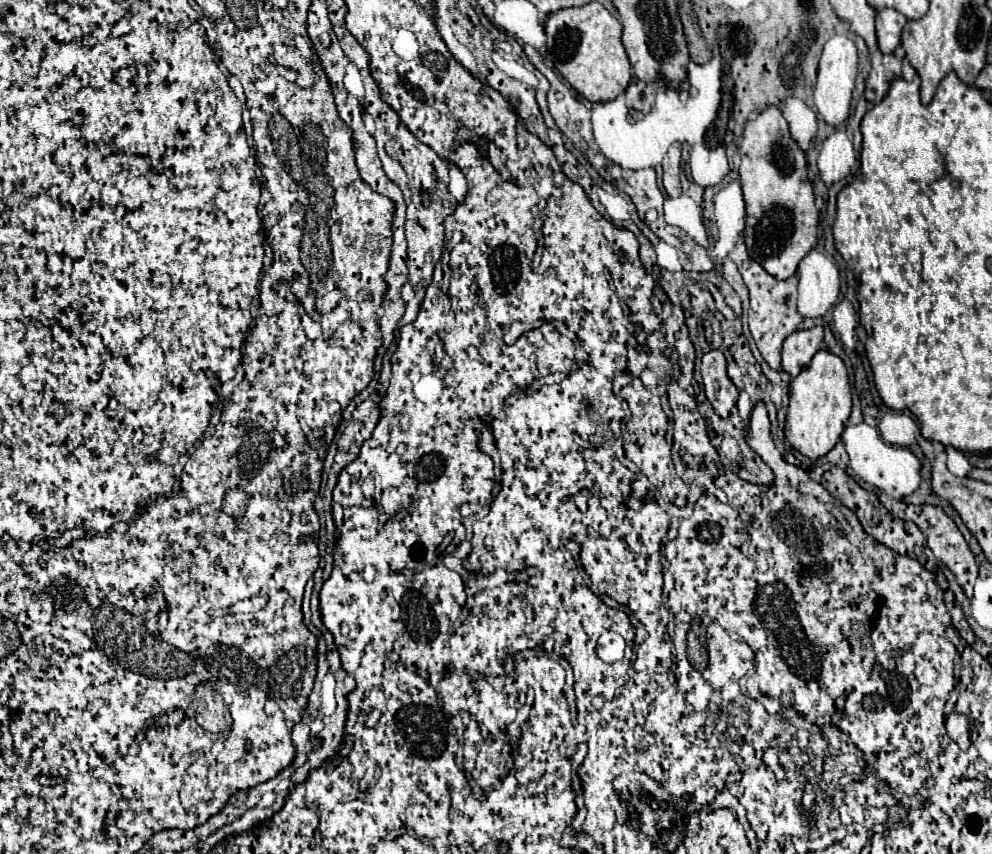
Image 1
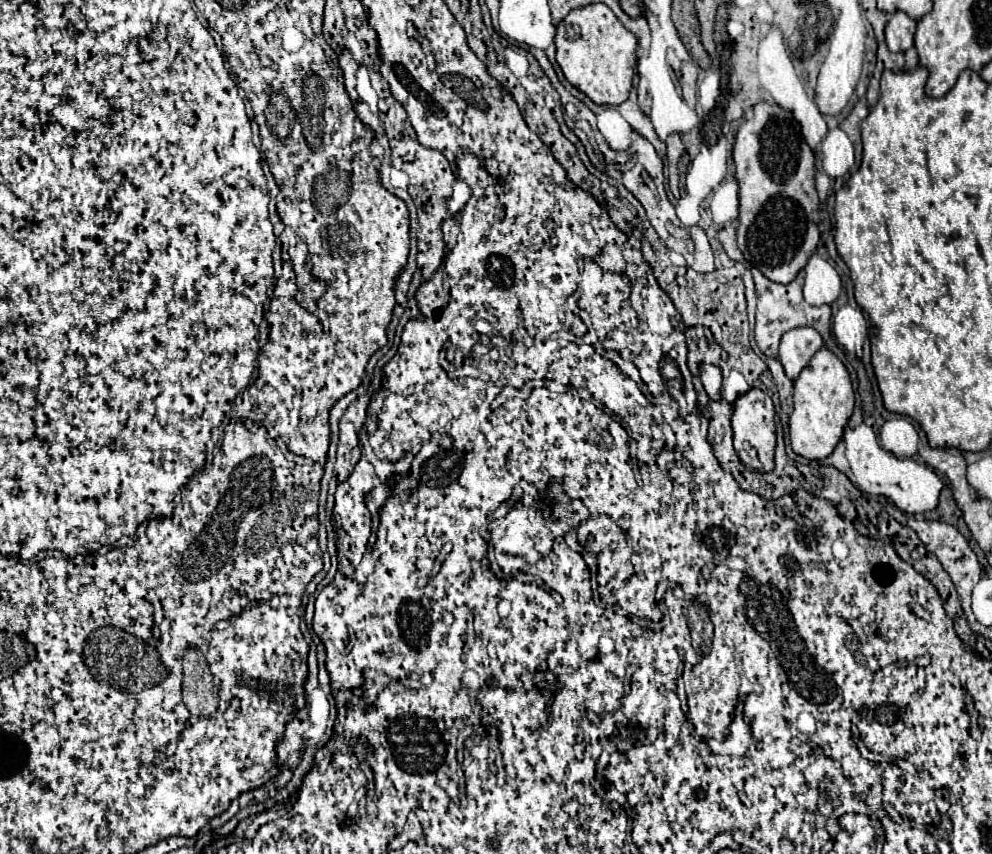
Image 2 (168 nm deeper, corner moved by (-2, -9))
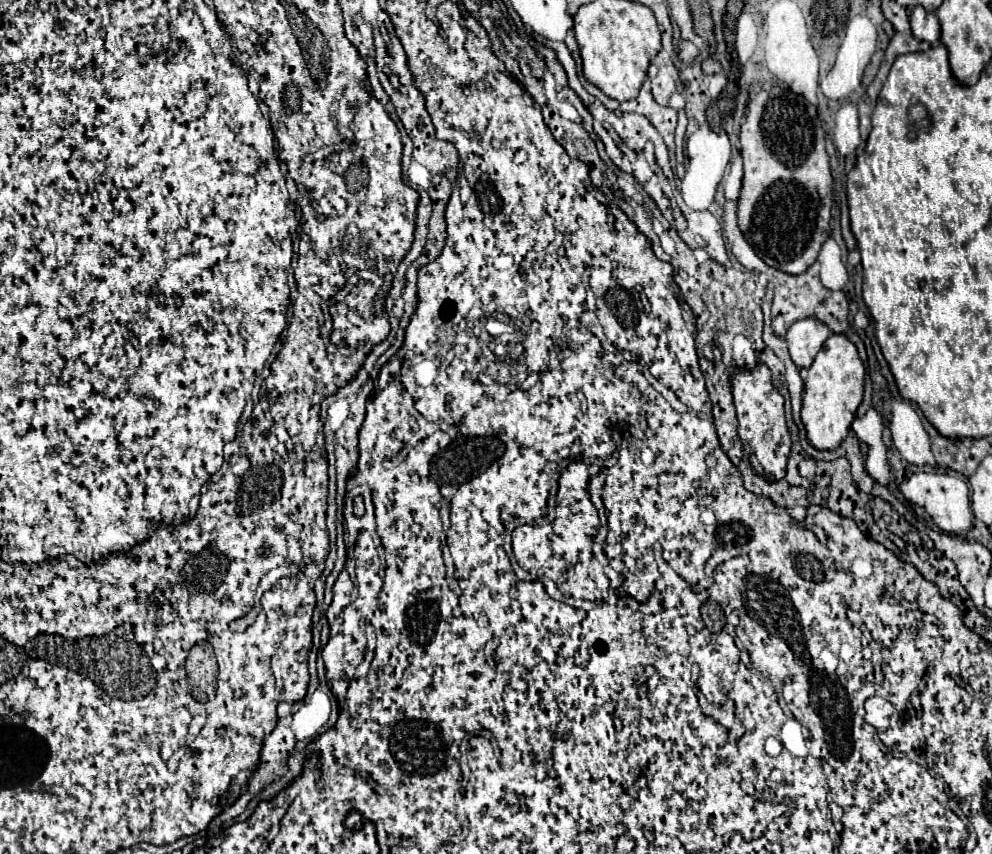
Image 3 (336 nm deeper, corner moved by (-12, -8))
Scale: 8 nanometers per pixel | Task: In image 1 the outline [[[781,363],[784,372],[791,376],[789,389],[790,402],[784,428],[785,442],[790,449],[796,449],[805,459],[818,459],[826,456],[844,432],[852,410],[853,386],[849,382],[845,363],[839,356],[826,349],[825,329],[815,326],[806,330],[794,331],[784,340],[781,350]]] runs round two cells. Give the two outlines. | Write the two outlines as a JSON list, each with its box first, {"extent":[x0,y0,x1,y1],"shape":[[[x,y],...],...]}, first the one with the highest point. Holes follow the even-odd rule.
[{"extent":[781,326,826,378],"shape":[[[815,326],[806,330],[794,331],[784,340],[781,350],[781,363],[784,372],[796,378],[800,371],[812,361],[819,350],[826,348],[824,327]]]},{"extent":[784,348,853,459],"shape":[[[826,348],[819,350],[806,368],[800,371],[796,378],[791,379],[789,389],[790,402],[786,414],[784,428],[785,442],[790,449],[796,449],[805,459],[818,459],[826,456],[844,432],[852,410],[853,386],[849,382],[845,363],[839,356]]]}]

